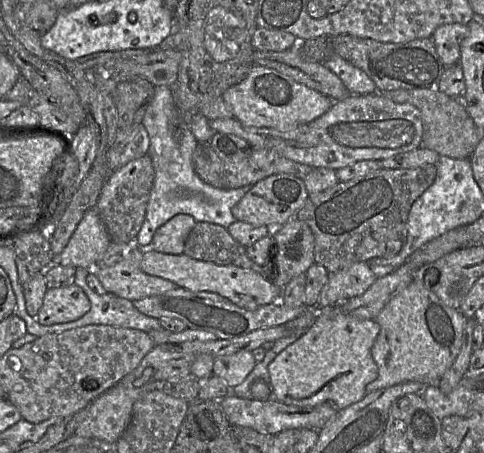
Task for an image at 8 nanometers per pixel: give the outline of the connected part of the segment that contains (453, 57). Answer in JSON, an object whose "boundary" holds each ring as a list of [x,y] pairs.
{"boundary":[[[459,23],[439,26],[432,35],[438,56],[444,67],[459,63],[460,42],[467,32],[467,25]]]}

